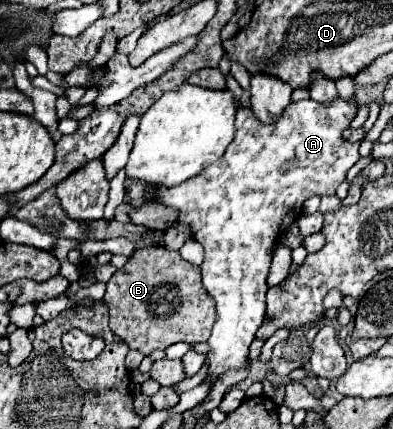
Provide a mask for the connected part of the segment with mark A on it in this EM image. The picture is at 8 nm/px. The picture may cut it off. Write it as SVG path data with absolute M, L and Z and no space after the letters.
M311 98L291 102L281 118L273 124L257 122L249 106L241 106L235 118L235 138L227 146L225 154L213 162L205 172L185 180L175 188L145 184L145 190L153 196L155 202L161 202L179 212L177 222L189 224L193 238L205 248L205 260L201 264L203 286L213 296L217 304L217 320L213 324L211 336L207 340L209 352L205 356L207 374L203 384L209 388L229 370L247 368L249 344L255 338L259 324L265 318L265 294L267 294L267 276L271 266L271 250L279 240L279 234L285 232L291 218L295 220L297 206L311 196L333 196L339 184L345 180L347 170L361 160L359 144L353 144L343 138L343 130L349 128L351 120L357 114L357 102L335 98L333 102L321 104Z

